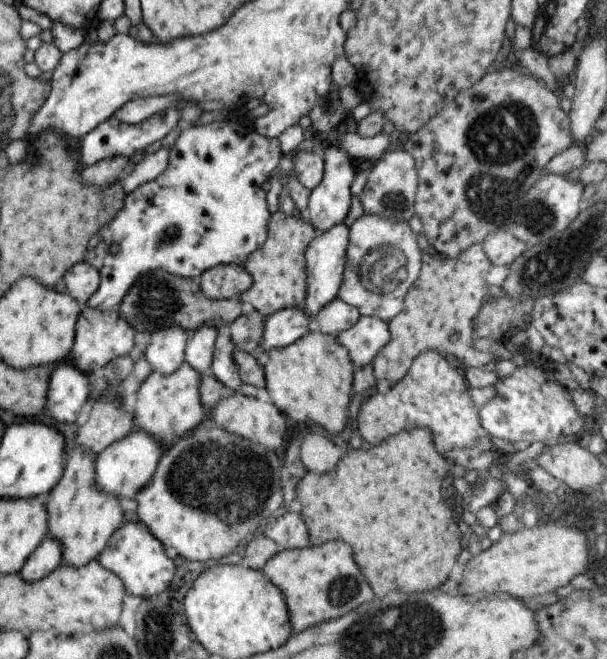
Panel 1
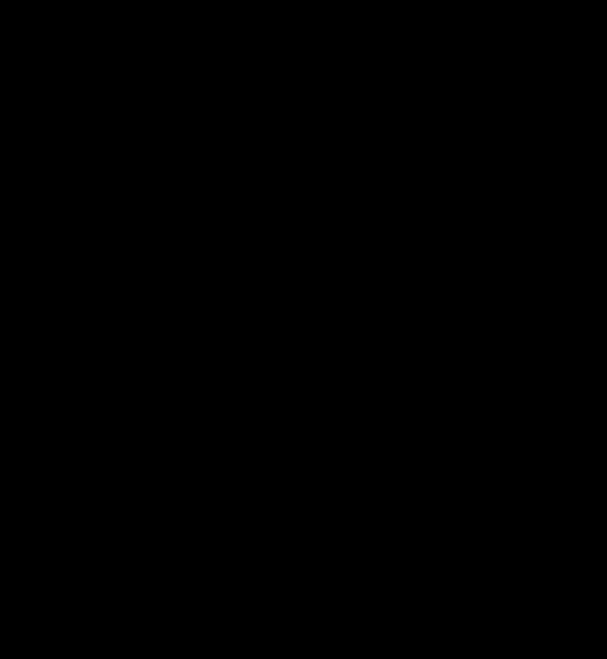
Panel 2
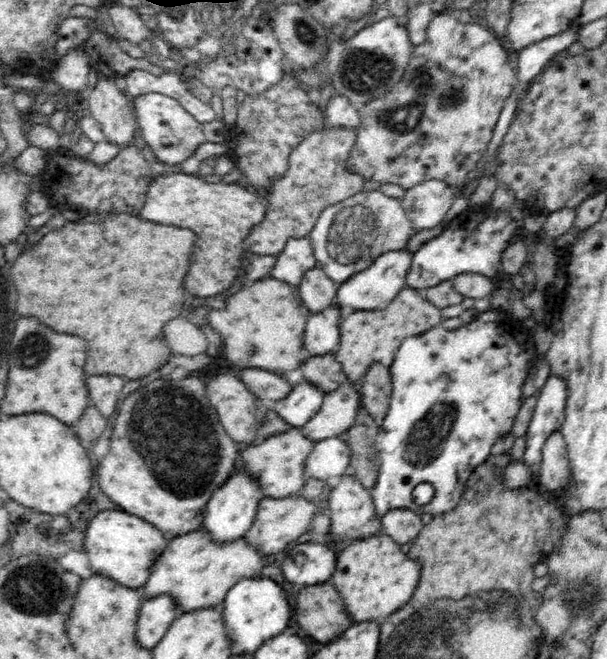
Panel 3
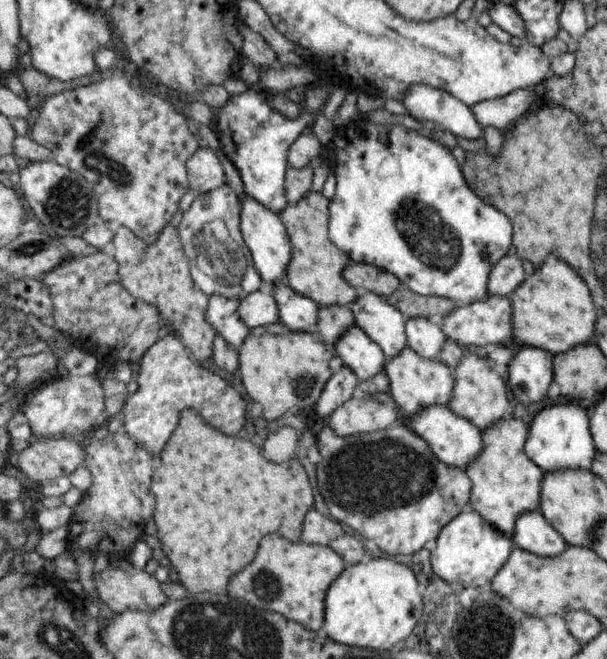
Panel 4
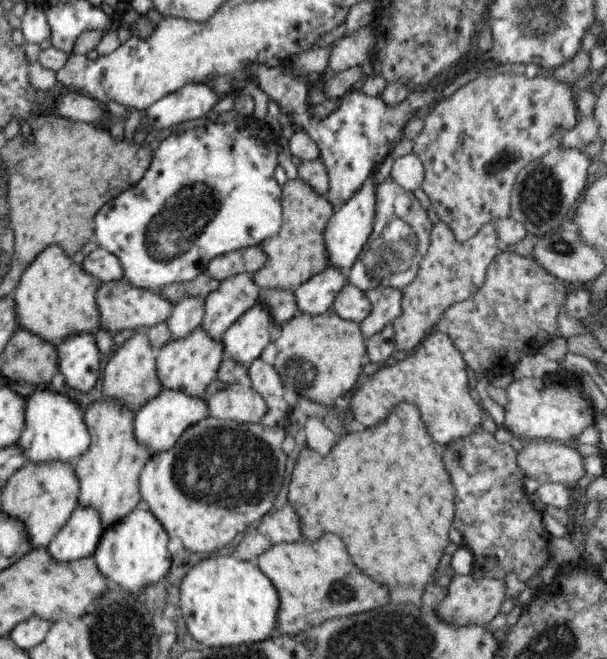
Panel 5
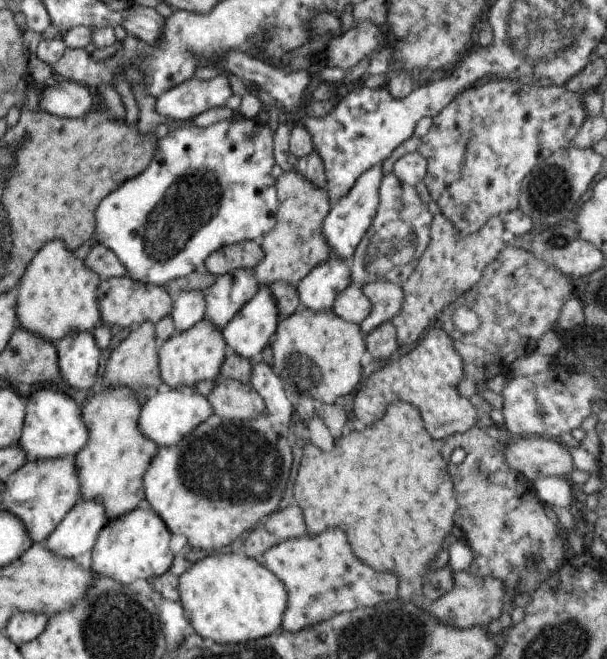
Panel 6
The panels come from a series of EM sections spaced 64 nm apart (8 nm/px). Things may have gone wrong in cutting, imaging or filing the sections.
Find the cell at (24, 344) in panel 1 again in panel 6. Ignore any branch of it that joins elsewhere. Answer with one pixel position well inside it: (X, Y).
(58, 297)

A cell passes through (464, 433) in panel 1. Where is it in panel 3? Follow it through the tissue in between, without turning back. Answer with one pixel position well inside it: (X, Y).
(220, 213)

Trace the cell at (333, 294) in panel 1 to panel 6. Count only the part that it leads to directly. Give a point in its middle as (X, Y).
(347, 223)

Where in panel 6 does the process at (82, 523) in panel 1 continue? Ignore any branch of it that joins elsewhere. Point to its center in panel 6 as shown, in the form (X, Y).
(112, 467)

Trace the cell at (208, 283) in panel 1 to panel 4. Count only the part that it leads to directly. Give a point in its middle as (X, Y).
(365, 279)

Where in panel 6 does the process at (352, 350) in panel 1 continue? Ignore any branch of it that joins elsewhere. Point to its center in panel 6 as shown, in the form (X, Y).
(387, 297)

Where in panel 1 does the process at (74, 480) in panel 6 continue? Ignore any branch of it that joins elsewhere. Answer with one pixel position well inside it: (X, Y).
(9, 530)

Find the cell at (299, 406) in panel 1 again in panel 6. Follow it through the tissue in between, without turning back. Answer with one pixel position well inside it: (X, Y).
(317, 352)

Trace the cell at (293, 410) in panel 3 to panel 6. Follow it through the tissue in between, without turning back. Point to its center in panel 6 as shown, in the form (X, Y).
(248, 333)

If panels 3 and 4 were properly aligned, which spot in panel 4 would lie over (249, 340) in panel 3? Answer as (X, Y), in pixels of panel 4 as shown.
(295, 391)

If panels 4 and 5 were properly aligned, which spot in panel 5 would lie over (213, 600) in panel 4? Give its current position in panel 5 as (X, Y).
(396, 609)

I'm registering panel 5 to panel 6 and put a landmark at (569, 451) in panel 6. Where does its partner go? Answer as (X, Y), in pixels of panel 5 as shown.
(574, 454)

